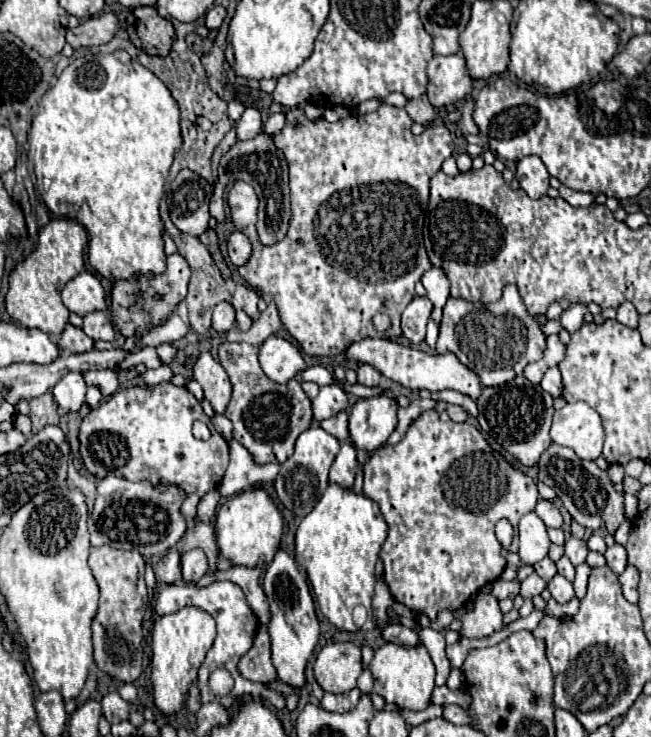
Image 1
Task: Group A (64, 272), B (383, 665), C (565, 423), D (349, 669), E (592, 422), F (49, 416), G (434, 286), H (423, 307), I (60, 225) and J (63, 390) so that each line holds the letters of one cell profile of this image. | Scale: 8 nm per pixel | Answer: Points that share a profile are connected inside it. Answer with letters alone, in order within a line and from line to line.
A I
B
C E
D
F
G
H
J

